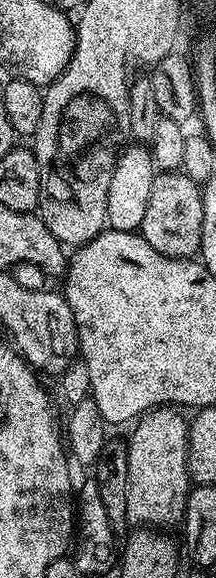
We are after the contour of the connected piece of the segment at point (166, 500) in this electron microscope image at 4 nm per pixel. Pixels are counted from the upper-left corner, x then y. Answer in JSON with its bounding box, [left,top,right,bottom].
[127,407,191,527]

